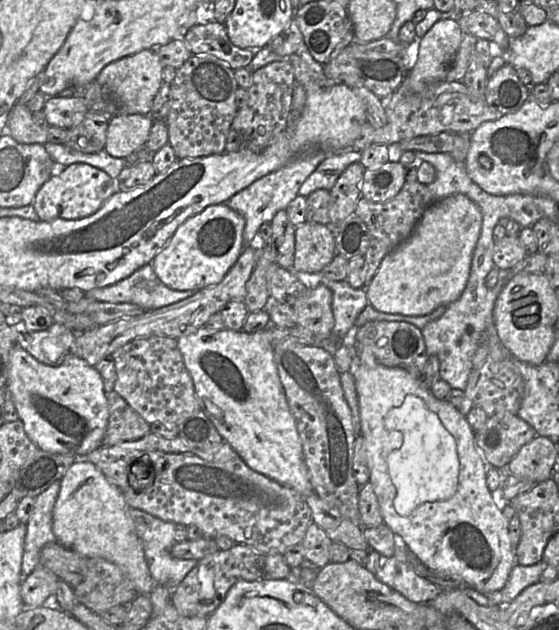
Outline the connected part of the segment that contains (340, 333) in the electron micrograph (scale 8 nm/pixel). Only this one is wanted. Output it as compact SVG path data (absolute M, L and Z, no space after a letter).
M322 277L322 283L333 294L332 309L335 325L332 336L339 344L353 346L357 327L356 320L369 304L367 290L353 288L347 281L333 281Z

